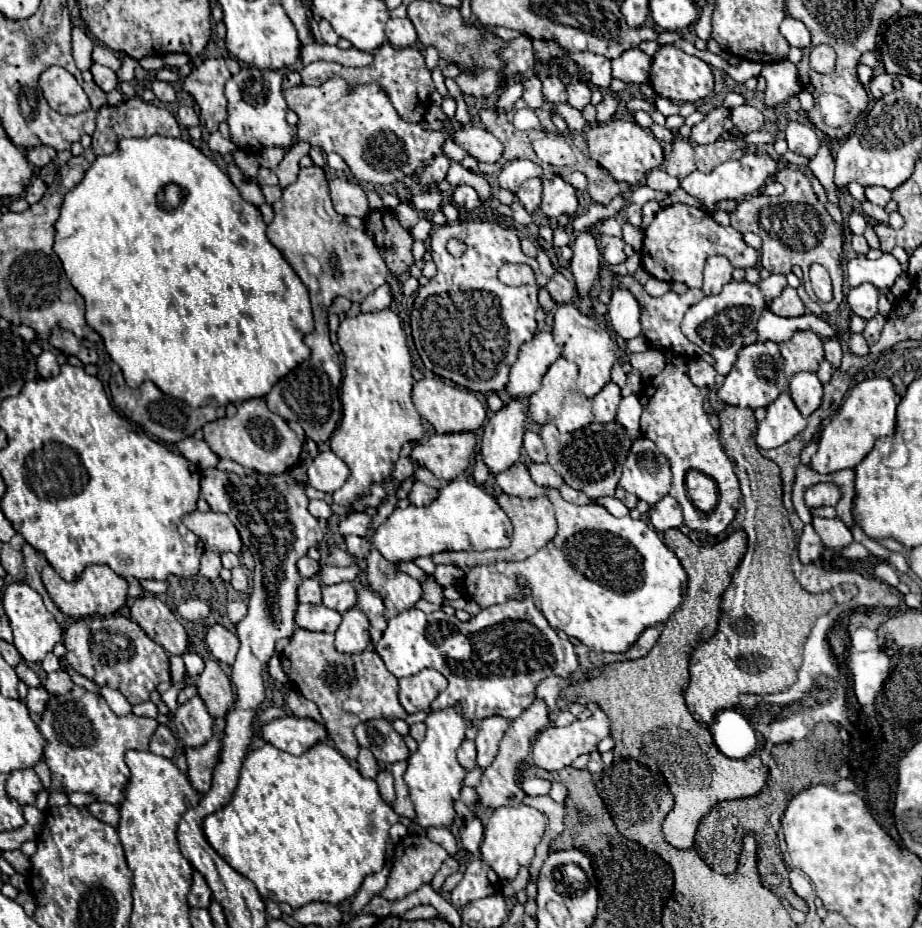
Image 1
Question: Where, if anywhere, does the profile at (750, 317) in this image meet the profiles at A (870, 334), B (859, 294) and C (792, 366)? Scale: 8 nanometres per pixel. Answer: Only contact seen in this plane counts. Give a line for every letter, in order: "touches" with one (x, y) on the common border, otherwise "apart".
A: apart
B: apart
C: apart

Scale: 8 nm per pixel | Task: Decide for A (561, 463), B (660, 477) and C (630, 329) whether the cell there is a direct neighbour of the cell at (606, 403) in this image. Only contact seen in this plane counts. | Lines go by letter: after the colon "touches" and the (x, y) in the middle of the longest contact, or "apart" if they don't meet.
A: touches (603, 424)
B: apart
C: apart

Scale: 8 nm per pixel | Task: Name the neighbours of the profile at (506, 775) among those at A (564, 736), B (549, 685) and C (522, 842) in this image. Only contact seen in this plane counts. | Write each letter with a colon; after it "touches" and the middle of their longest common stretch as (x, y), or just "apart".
A: touches (536, 736)
B: touches (545, 705)
C: touches (507, 806)

